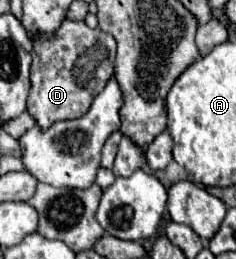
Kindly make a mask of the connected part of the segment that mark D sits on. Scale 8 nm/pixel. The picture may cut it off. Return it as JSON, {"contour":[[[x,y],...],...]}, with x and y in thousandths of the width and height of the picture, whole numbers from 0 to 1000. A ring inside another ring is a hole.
{"contour":[[[271,77],[254,108],[229,124],[229,139],[195,147],[186,131],[153,131],[136,154],[144,193],[144,239],[136,239],[136,340],[119,371],[119,440],[153,463],[153,486],[169,502],[203,502],[229,471],[254,463],[314,463],[339,456],[373,432],[398,371],[449,332],[449,317],[483,286],[483,224],[492,224],[492,154],[483,139],[432,124],[424,108],[390,116],[356,85],[314,85],[314,77]]]}

